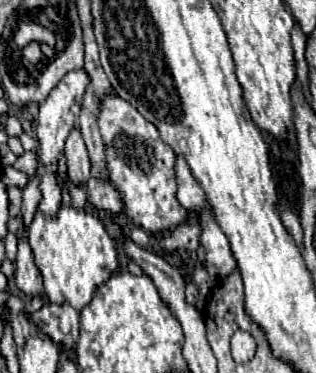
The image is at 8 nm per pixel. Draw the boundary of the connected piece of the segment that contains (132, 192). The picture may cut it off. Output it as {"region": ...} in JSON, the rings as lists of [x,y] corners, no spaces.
{"region":[[[110,98],[102,102],[98,124],[104,138],[106,162],[112,180],[120,186],[124,194],[126,216],[150,234],[164,234],[186,222],[190,210],[178,204],[174,188],[176,154],[168,144],[160,140],[154,124],[150,124],[130,102],[122,98]]]}

